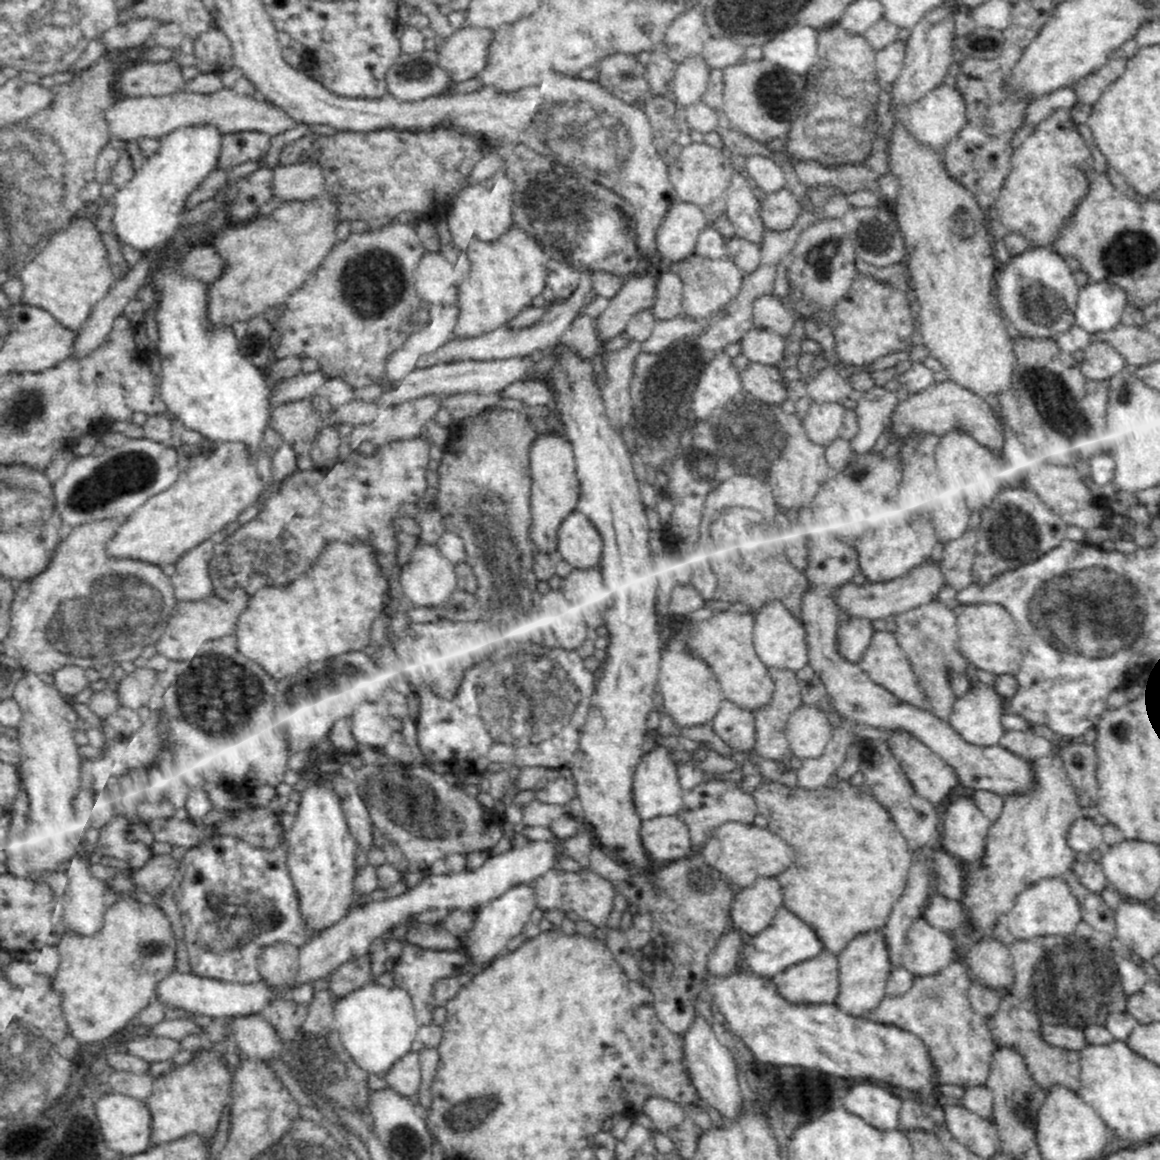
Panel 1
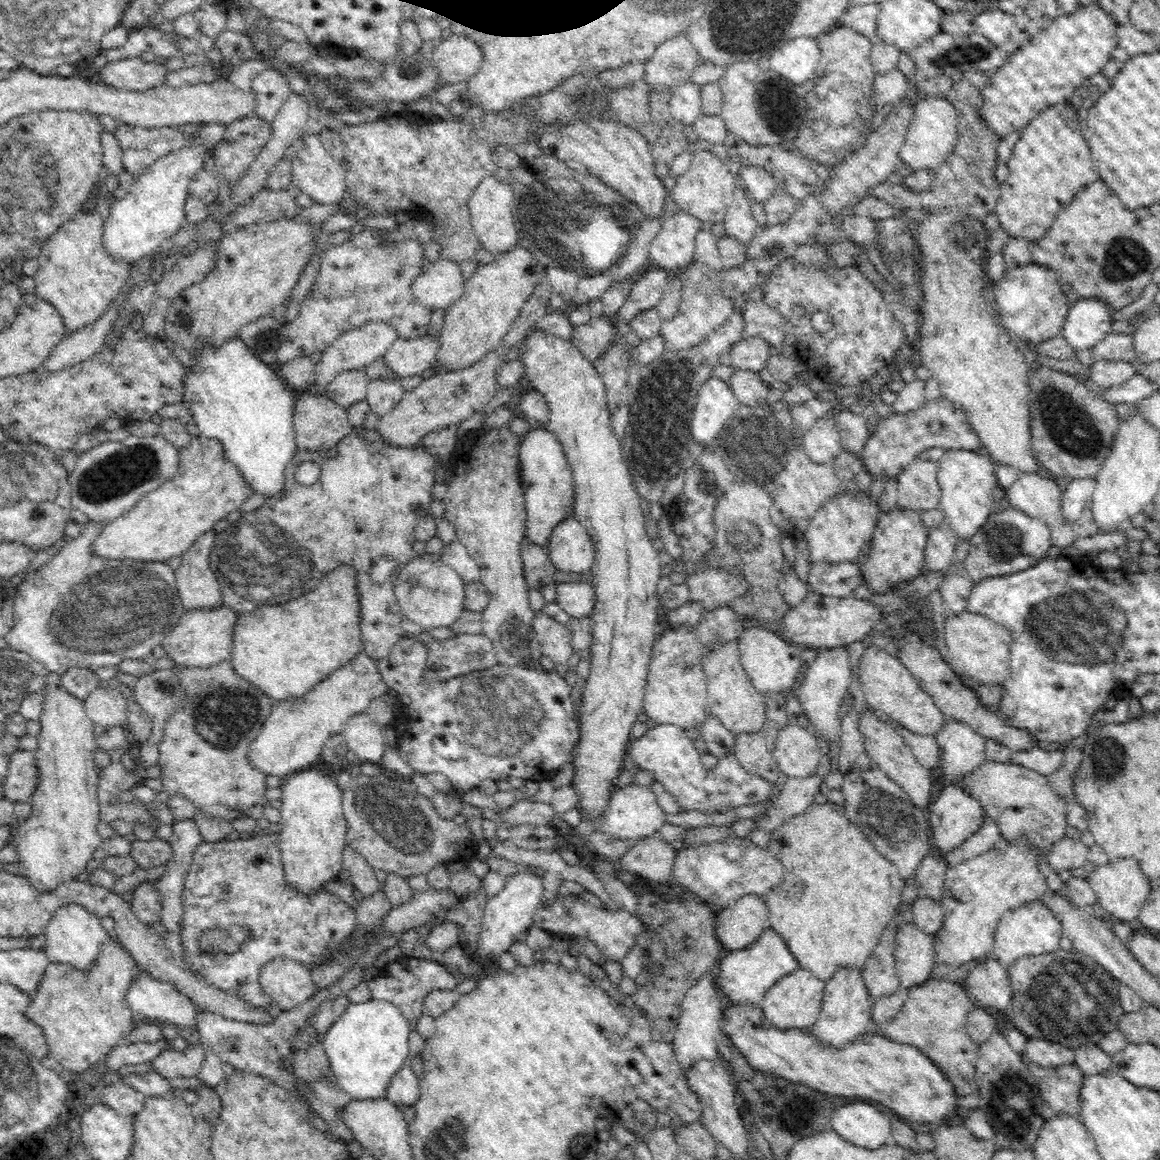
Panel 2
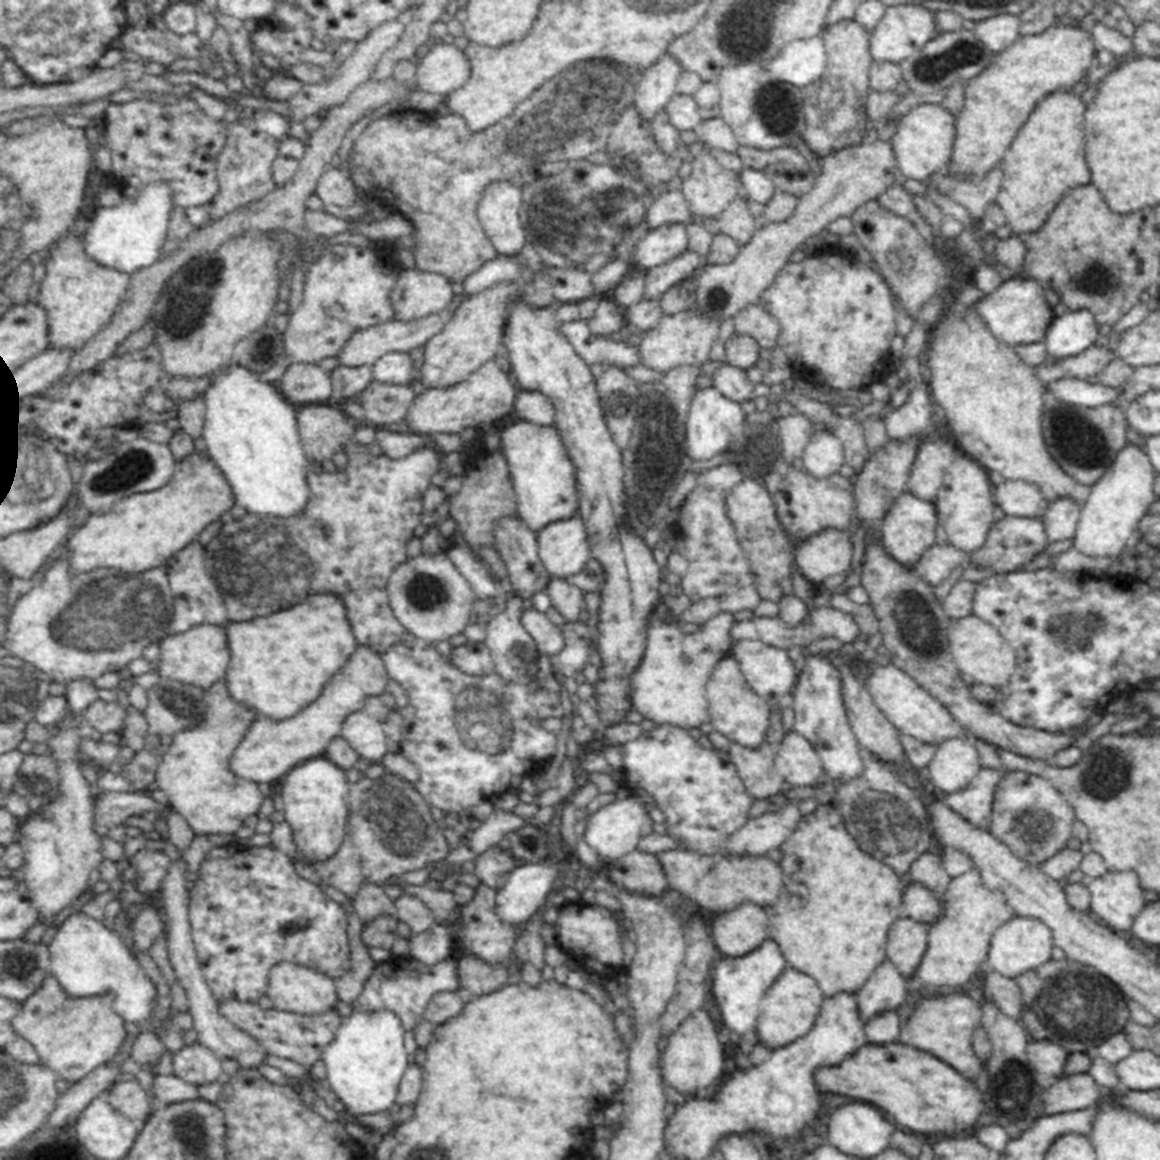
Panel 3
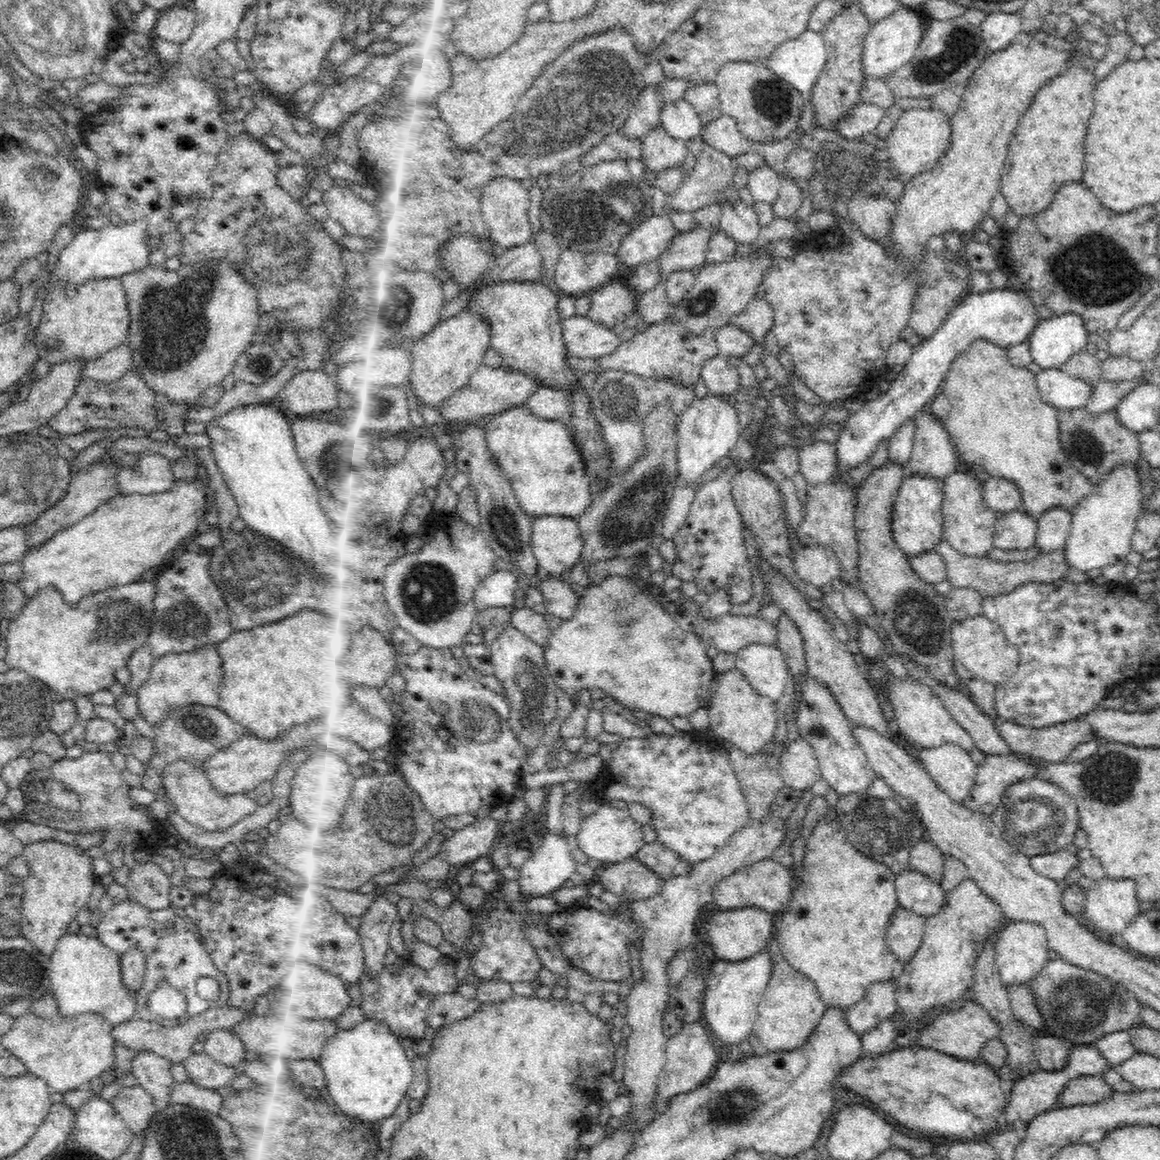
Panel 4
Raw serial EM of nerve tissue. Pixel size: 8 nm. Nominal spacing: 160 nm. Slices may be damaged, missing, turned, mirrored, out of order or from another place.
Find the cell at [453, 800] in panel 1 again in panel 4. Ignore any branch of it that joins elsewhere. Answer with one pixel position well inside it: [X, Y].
[386, 823]

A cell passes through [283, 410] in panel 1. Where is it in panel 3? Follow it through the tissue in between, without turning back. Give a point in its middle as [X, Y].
[323, 430]

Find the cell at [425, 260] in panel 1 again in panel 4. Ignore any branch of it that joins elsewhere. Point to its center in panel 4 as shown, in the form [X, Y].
[408, 307]

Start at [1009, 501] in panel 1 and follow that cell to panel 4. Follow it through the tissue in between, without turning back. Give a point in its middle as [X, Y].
[1015, 530]

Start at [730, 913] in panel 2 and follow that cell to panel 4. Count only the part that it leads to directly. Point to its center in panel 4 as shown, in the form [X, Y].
[737, 935]

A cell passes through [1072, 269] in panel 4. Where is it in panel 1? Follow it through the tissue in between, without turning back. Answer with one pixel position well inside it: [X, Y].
[1115, 239]

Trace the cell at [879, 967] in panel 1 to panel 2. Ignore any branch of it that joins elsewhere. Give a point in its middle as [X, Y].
[846, 1013]

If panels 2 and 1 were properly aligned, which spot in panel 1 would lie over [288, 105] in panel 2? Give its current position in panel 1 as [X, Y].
[277, 116]

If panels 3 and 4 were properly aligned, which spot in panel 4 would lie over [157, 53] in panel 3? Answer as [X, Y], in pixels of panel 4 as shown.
[156, 58]

